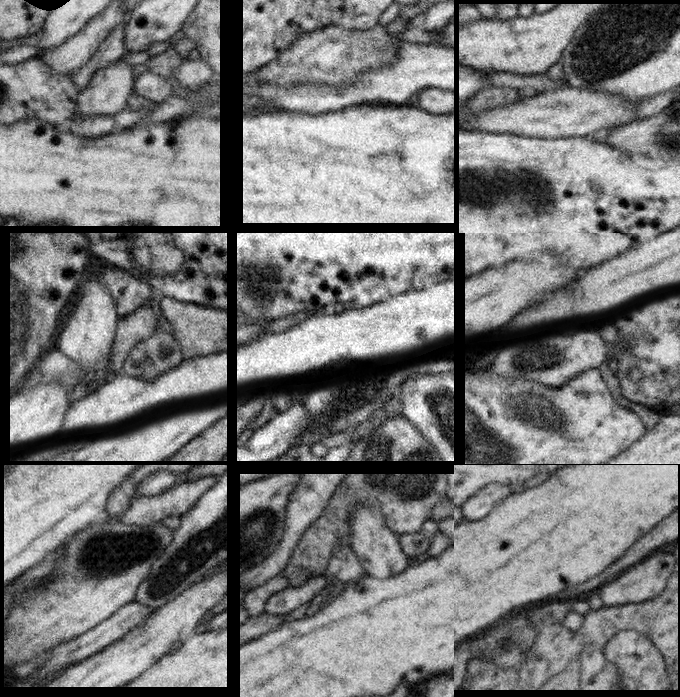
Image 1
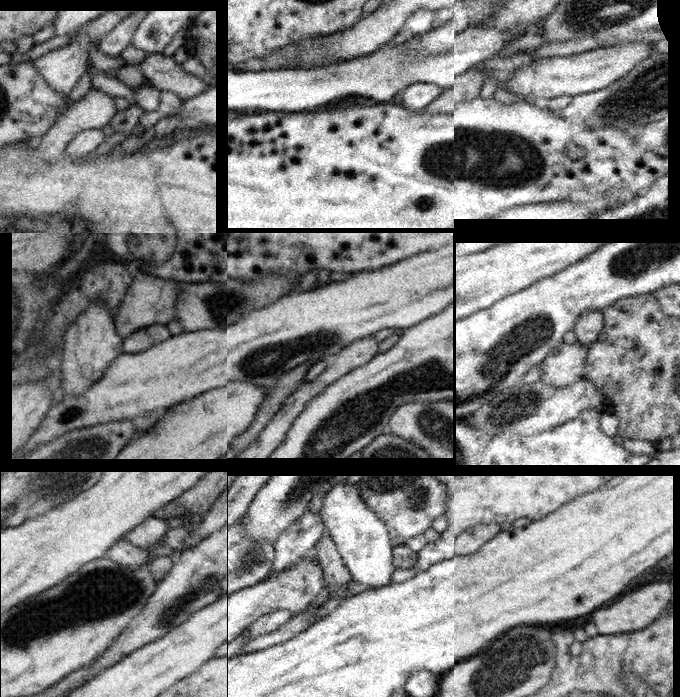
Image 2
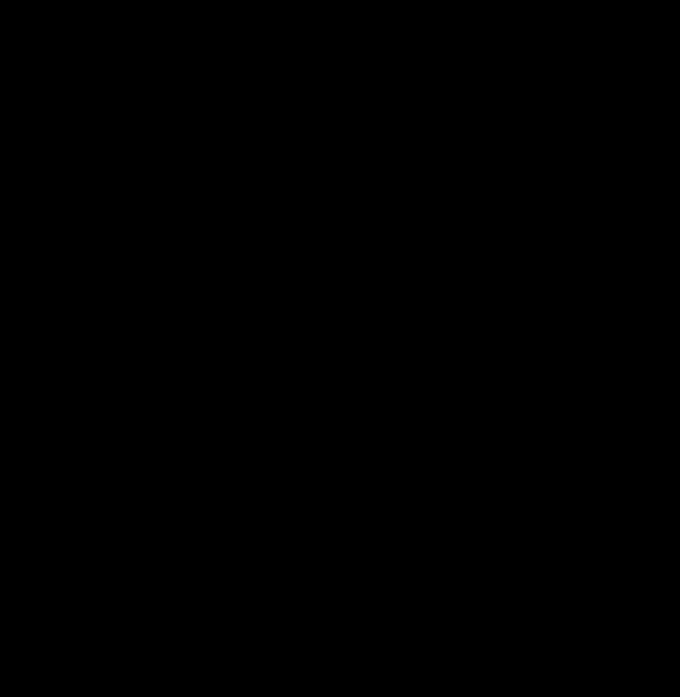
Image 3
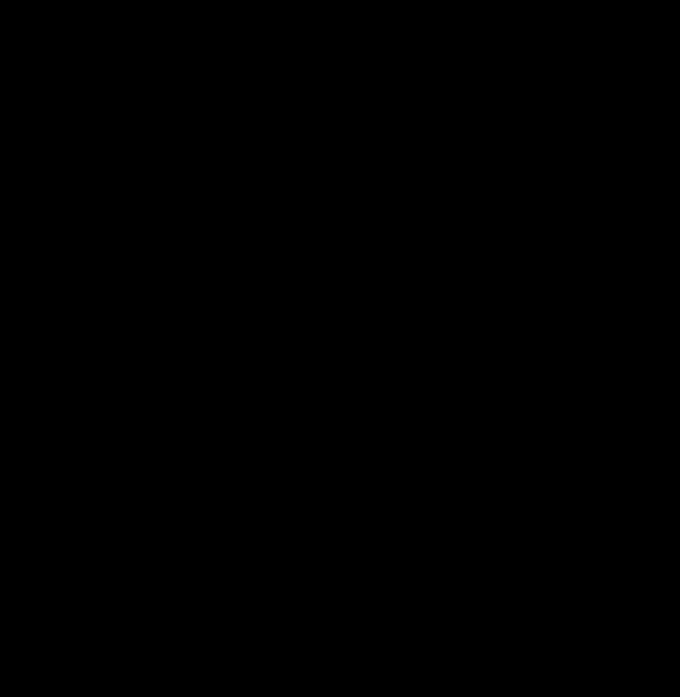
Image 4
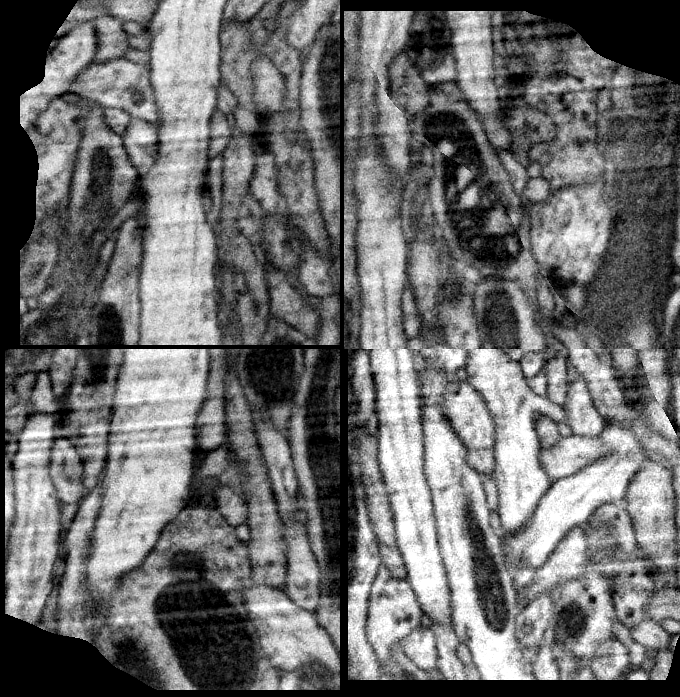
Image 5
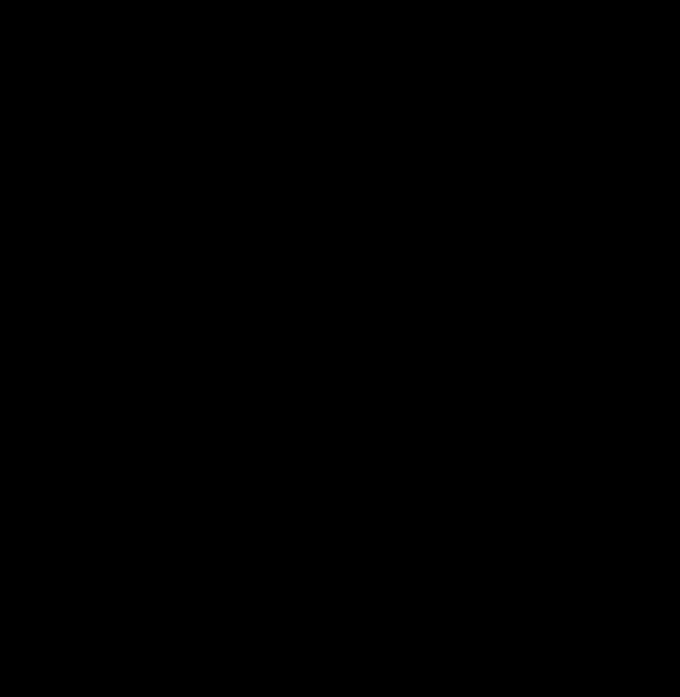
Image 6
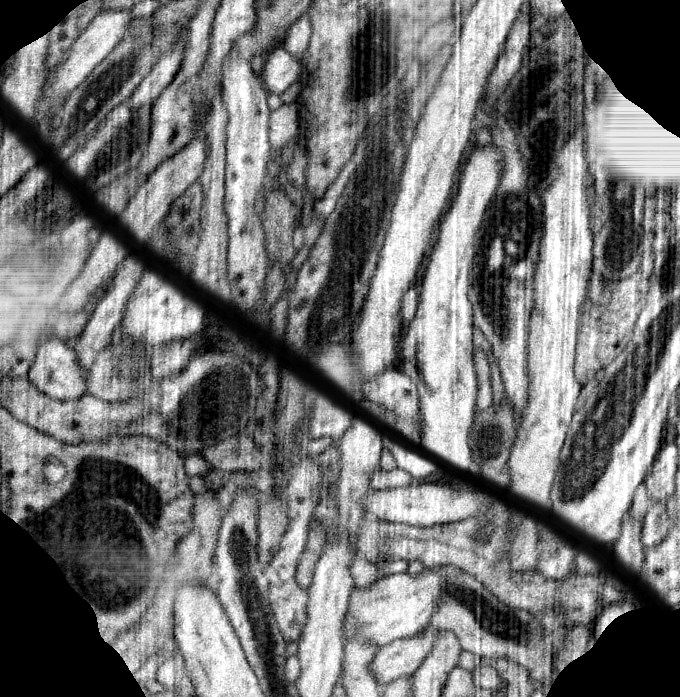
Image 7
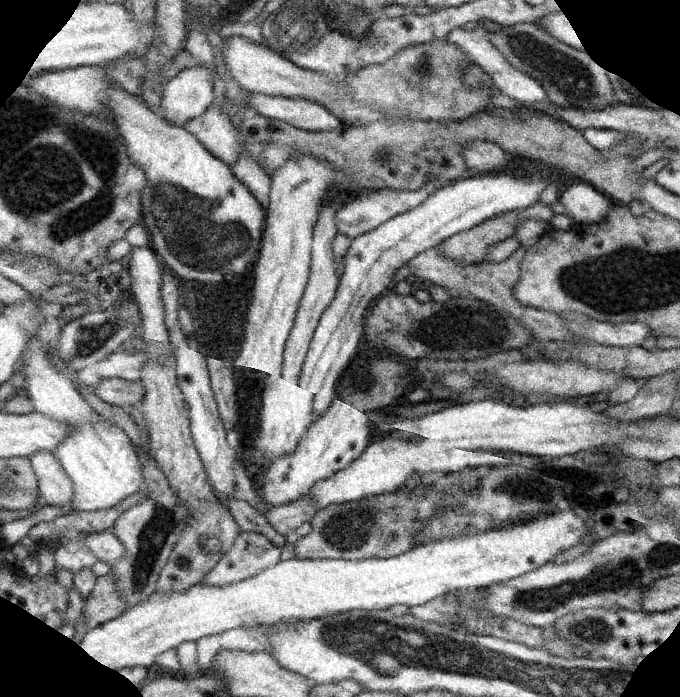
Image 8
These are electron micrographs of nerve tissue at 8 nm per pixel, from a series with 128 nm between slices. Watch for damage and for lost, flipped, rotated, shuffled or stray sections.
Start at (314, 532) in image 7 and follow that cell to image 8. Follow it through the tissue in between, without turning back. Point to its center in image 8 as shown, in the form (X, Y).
(113, 391)

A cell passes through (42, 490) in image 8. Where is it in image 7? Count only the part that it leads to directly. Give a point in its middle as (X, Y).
(400, 658)

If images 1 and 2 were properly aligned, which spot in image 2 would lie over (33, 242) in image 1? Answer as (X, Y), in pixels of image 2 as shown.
(33, 233)

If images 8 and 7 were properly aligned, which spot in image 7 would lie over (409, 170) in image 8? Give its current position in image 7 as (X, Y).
(187, 235)

